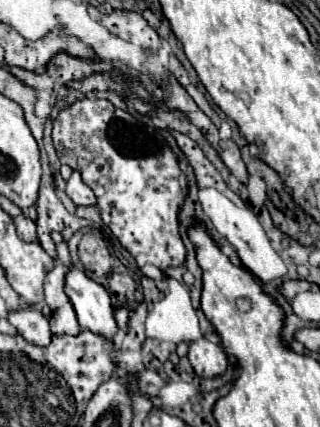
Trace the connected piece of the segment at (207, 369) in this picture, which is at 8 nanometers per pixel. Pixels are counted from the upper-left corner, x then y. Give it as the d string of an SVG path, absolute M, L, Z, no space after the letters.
M206 337L190 343L188 359L198 377L216 377L222 375L228 367L226 353L220 349L220 345L212 343Z

